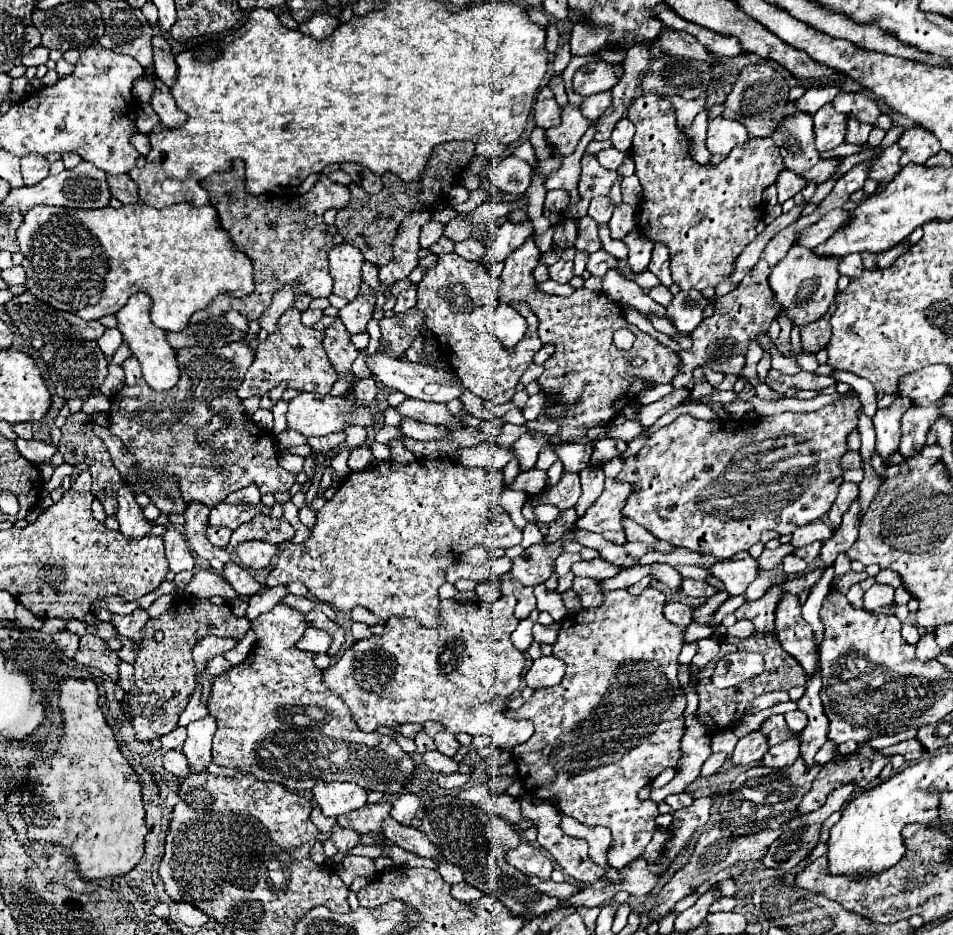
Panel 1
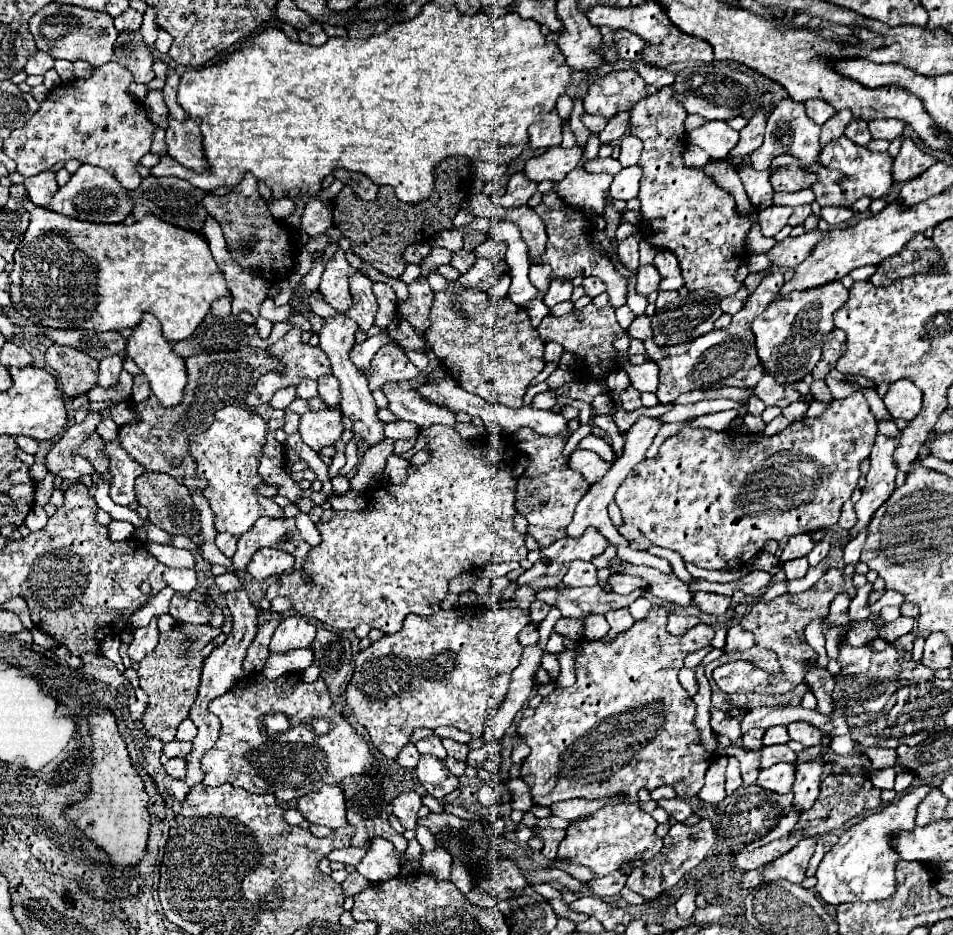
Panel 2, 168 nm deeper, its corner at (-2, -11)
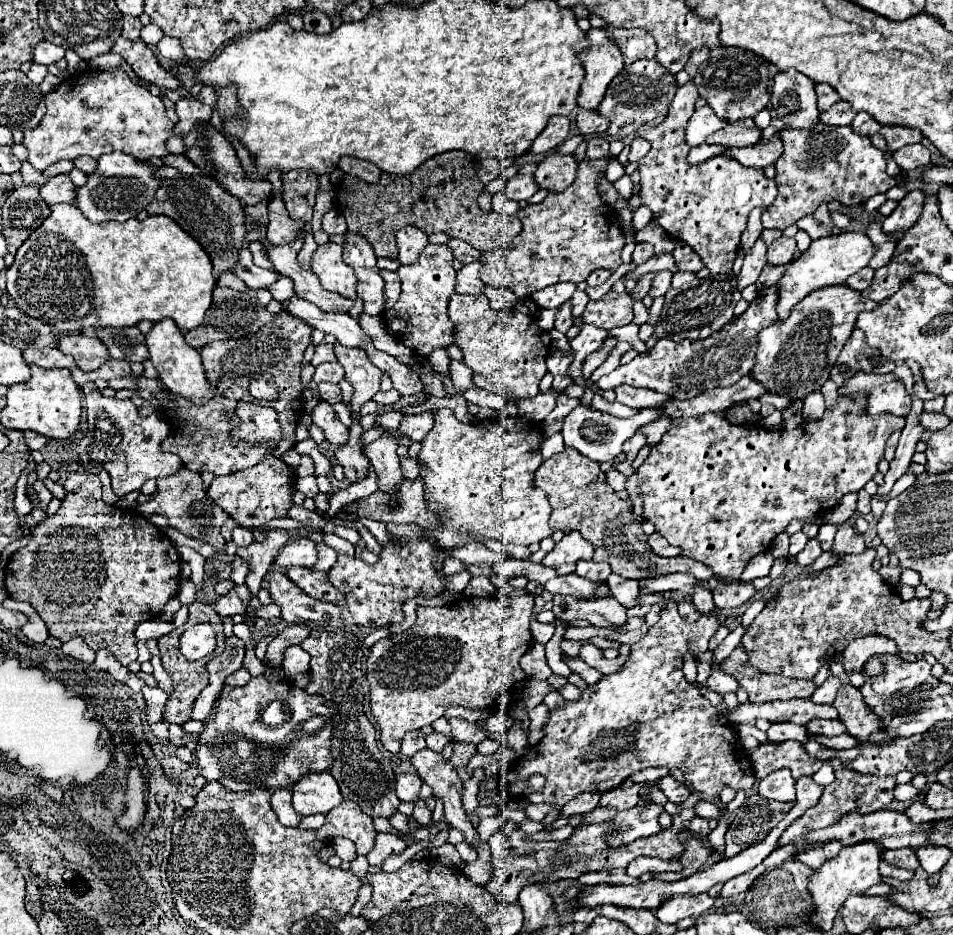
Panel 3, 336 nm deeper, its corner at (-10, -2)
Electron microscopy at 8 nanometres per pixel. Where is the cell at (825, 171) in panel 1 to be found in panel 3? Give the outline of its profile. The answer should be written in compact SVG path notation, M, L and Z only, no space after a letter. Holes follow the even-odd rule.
M774 135L770 141L758 141L752 147L742 147L742 149L736 147L736 149L730 149L728 155L734 157L734 159L738 159L742 165L764 169L766 165L774 165L776 159L780 159L782 151L784 151L782 149L782 143Z

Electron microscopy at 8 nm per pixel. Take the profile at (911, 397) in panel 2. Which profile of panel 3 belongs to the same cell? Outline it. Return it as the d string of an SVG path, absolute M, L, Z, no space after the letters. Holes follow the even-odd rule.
M902 381L884 383L872 391L868 391L868 413L892 413L892 415L908 415L912 407L912 397L906 393Z

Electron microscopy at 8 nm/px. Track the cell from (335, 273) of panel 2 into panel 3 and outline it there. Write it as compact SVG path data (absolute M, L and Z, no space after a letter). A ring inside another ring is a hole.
M320 245L312 257L312 271L318 275L326 291L334 291L348 299L356 299L356 275L342 259L342 245Z

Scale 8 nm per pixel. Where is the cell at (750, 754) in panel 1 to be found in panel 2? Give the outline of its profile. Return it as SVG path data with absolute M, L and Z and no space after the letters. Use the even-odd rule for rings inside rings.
M764 746L760 754L762 754L762 760L760 760L762 768L770 768L778 762L788 762L796 766L796 752L790 750L788 746Z

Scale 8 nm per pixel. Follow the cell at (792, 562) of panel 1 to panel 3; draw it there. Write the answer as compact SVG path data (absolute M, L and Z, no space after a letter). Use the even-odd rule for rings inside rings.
M810 539L810 541L806 543L806 547L796 555L796 563L798 563L798 565L810 565L810 563L814 563L820 555L822 555L820 543L818 543L816 539Z

